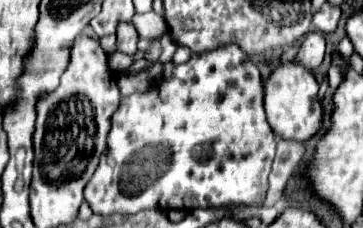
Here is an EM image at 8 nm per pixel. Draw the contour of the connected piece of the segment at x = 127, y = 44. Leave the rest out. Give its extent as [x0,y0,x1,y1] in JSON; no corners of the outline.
[116,22,138,56]

